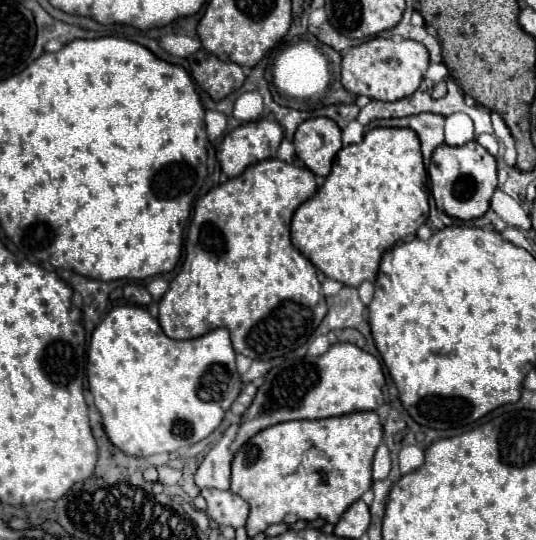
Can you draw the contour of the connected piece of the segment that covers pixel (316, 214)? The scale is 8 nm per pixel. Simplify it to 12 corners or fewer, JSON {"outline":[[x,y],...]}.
{"outline":[[411,128],[337,152],[291,220],[327,278],[375,280],[429,216]]}

